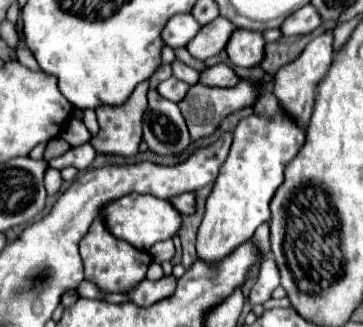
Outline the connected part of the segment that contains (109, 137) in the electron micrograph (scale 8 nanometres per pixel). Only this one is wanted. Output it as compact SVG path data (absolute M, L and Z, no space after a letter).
M143 81L135 87L131 97L123 105L101 105L95 111L99 121L99 133L89 143L99 155L133 157L139 151L141 121L147 107L147 89L149 81Z

